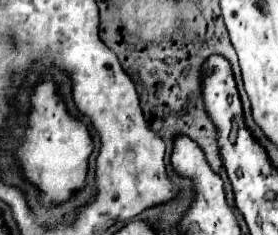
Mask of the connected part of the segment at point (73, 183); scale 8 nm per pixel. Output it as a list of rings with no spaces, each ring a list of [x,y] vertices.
[[[51,81],[39,83],[35,87],[31,105],[33,111],[29,119],[29,131],[25,133],[25,141],[17,149],[17,157],[23,167],[23,175],[41,191],[43,203],[61,203],[75,189],[83,187],[85,167],[93,151],[93,141],[87,127],[81,121],[73,119],[67,113],[65,105],[57,99],[57,91]]]

